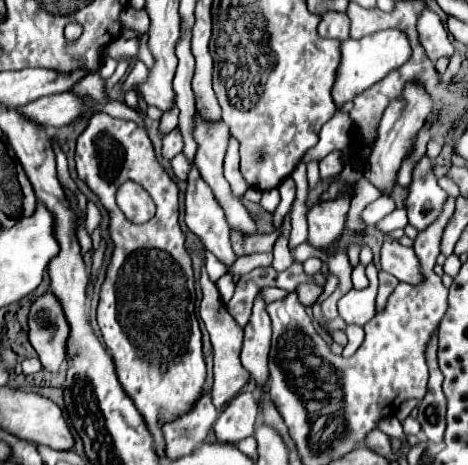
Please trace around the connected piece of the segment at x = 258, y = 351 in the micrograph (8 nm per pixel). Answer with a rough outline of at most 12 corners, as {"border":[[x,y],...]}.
{"border":[[256,297],[244,327],[242,365],[256,381],[268,385],[272,325]]}

